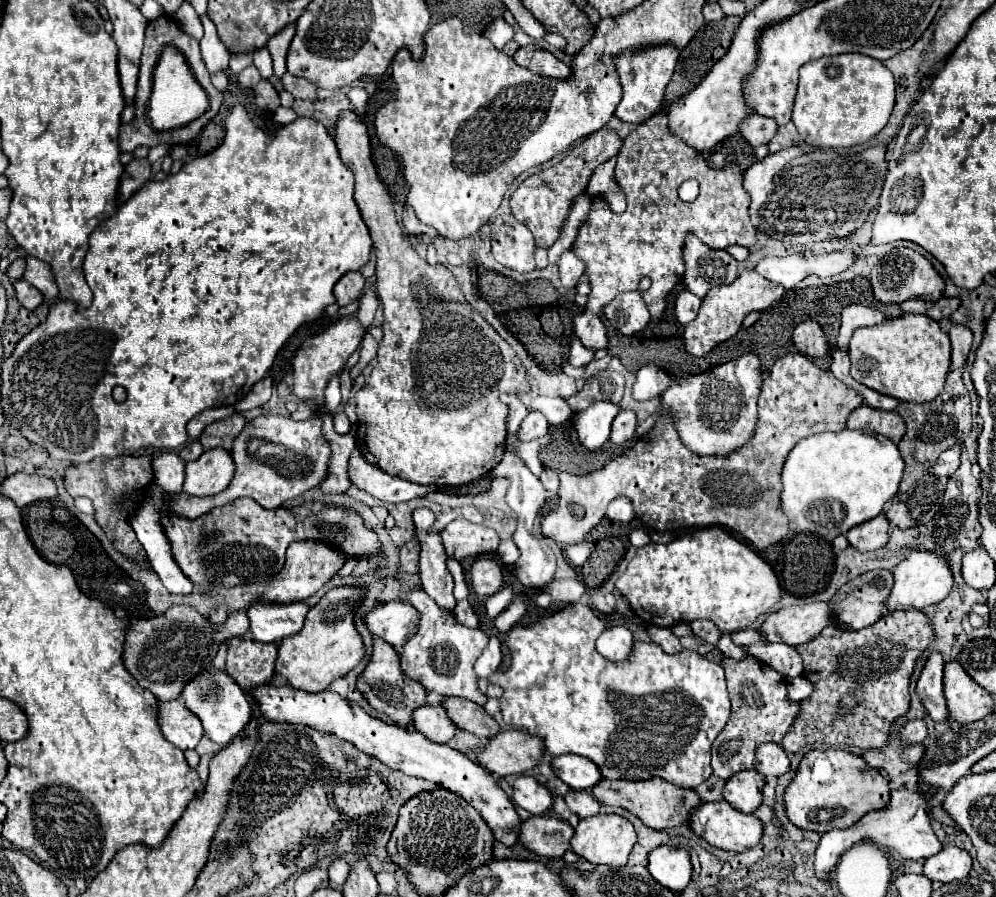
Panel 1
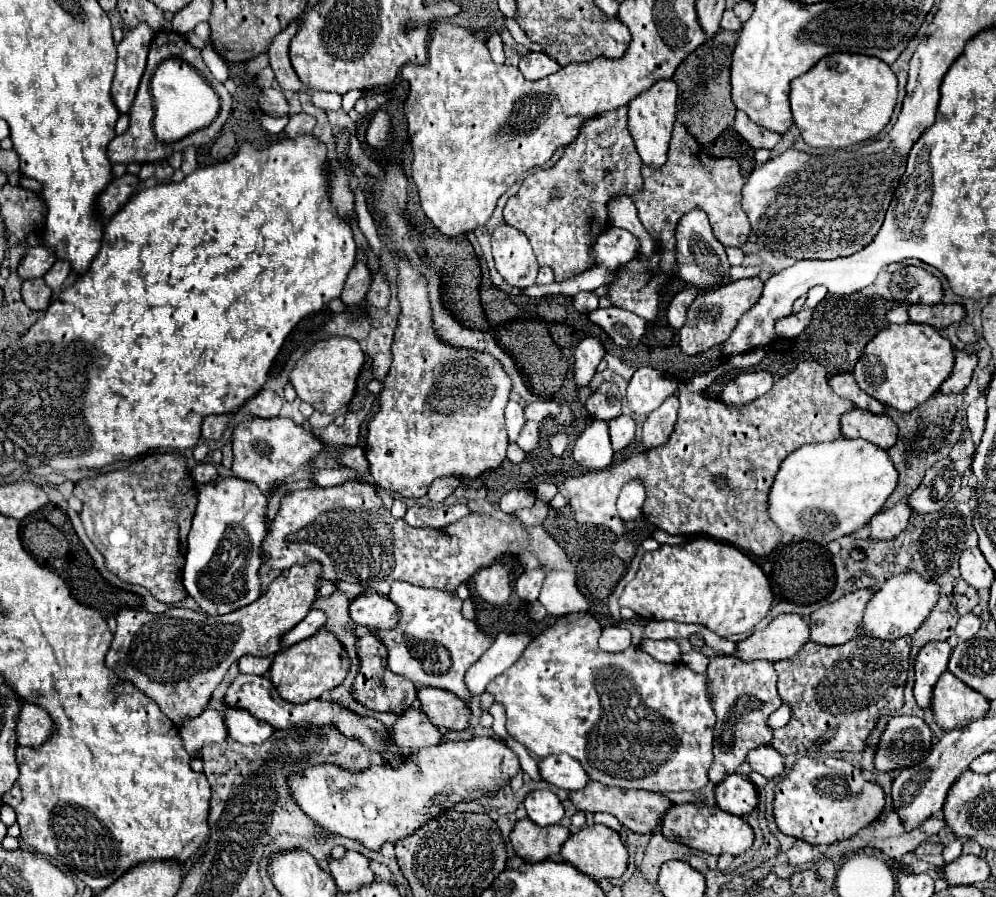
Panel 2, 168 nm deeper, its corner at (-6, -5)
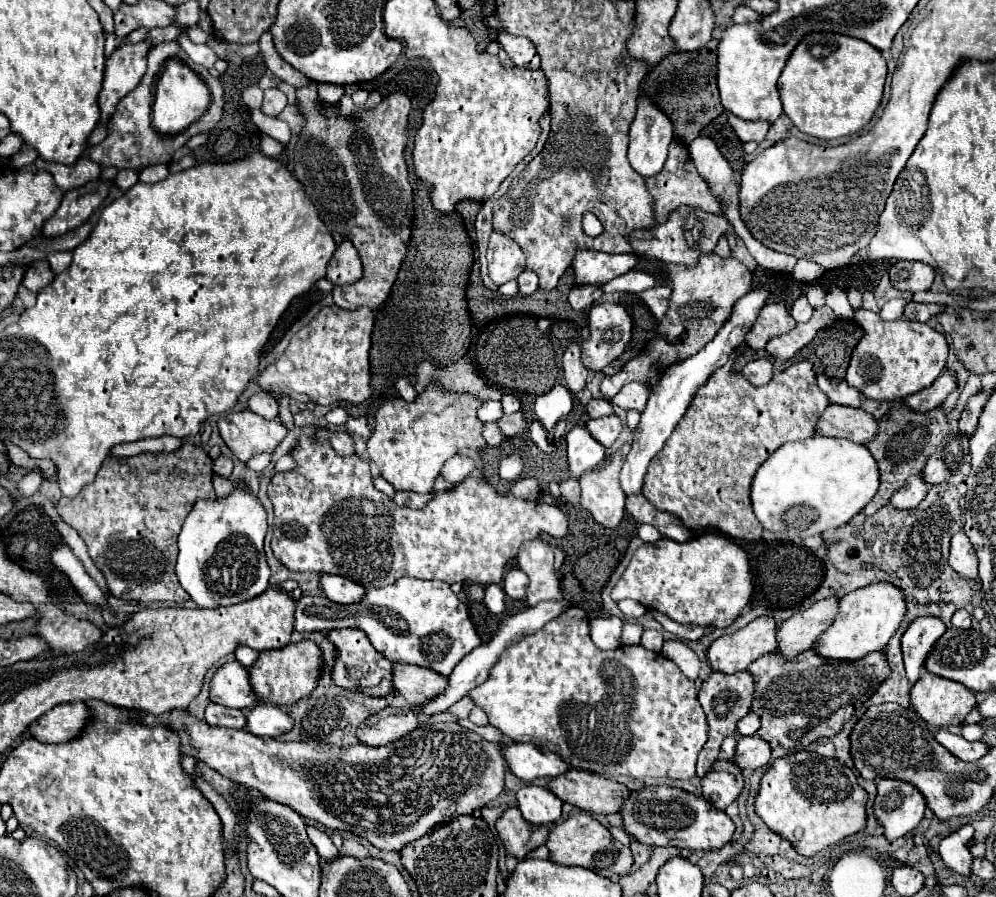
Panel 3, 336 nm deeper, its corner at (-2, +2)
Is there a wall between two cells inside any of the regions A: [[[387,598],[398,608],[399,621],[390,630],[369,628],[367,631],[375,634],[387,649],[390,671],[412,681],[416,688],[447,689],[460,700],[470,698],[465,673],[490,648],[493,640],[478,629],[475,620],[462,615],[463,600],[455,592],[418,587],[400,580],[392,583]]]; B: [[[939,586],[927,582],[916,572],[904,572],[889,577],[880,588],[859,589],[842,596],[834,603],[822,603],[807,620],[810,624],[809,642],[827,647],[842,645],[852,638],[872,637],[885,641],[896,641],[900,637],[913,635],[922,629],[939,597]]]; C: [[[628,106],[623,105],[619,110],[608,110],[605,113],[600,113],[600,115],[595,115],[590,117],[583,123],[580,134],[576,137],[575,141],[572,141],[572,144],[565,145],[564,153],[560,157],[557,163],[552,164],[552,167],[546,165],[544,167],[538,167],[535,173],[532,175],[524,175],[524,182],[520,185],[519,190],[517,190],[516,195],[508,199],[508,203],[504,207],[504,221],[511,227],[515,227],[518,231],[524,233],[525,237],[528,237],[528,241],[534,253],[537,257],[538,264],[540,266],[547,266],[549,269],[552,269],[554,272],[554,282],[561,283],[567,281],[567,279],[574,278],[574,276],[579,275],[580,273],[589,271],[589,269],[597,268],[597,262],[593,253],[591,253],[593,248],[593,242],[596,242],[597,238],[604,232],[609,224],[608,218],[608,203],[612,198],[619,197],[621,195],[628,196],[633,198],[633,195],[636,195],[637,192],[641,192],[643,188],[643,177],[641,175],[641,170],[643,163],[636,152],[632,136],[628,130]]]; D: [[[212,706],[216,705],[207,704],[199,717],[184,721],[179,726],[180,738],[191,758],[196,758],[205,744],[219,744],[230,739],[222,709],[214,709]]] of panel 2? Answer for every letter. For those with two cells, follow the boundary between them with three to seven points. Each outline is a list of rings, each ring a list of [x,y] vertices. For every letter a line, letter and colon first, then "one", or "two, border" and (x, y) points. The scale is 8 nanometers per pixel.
A: one
B: two, border (873, 590), (863, 608), (861, 622), (856, 629), (856, 636)
C: one
D: one

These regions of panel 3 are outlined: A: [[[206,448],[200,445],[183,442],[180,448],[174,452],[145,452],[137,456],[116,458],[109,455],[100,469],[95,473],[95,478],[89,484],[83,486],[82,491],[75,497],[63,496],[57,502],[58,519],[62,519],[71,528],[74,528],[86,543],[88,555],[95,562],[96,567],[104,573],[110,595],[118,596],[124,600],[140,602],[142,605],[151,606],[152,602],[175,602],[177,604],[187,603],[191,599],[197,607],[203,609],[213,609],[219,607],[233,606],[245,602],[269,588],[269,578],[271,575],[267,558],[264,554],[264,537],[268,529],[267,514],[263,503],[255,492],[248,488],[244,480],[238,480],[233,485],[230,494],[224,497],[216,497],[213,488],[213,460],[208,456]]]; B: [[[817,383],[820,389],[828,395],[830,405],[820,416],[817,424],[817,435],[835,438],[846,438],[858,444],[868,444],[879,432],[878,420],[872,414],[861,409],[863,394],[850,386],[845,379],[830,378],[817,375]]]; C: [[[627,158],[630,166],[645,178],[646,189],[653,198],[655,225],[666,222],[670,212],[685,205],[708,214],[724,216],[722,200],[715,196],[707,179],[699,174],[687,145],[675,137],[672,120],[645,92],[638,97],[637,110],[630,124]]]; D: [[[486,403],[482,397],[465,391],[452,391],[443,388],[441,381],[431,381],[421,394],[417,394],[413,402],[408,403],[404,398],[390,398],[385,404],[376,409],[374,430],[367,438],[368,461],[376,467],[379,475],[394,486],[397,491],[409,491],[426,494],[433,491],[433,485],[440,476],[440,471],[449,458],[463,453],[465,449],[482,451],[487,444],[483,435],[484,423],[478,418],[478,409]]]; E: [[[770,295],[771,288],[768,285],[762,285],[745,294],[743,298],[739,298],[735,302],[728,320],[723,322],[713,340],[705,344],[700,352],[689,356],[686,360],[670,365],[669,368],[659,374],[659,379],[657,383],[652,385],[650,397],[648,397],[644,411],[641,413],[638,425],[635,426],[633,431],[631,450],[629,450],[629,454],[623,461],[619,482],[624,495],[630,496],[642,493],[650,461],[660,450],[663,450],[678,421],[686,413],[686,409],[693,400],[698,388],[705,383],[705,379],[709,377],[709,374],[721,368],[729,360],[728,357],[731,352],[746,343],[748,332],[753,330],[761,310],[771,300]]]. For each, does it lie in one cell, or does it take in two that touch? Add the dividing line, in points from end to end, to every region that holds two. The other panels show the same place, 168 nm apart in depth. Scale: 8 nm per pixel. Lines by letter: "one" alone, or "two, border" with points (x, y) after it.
A: two, border (217, 497), (200, 498), (186, 514), (177, 535), (178, 553), (174, 573), (189, 598)
B: two, border (831, 403), (835, 402), (860, 407)
C: two, border (674, 136), (668, 146), (666, 159), (661, 170), (645, 179)
D: one
E: one

